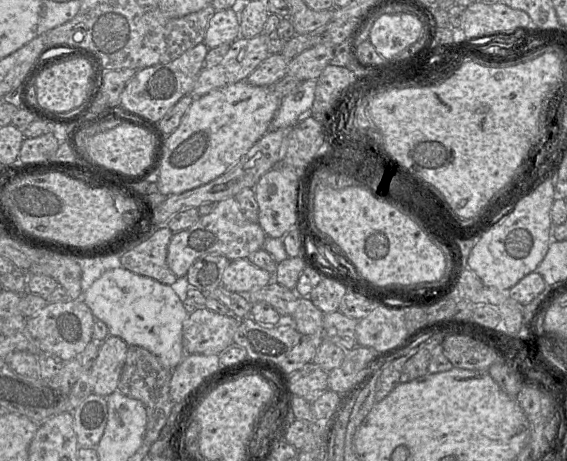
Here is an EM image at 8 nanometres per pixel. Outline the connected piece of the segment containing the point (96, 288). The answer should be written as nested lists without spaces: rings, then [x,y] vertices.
[[[109,267],[93,284],[82,293],[82,299],[95,319],[103,321],[109,335],[121,338],[128,346],[140,346],[154,355],[167,369],[174,369],[185,356],[183,329],[188,313],[178,297],[178,287],[163,284],[155,279],[135,274],[123,267]]]

